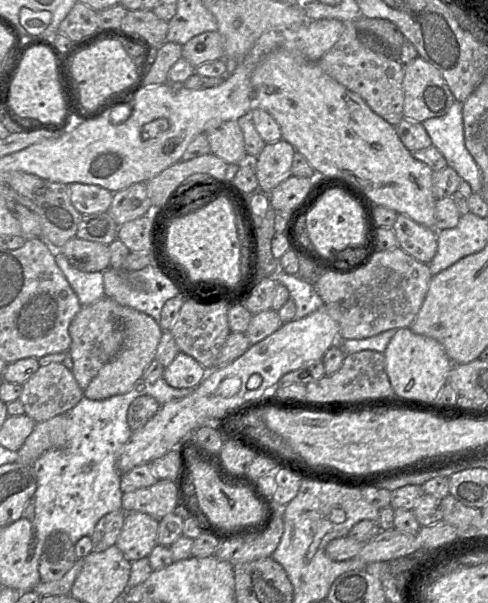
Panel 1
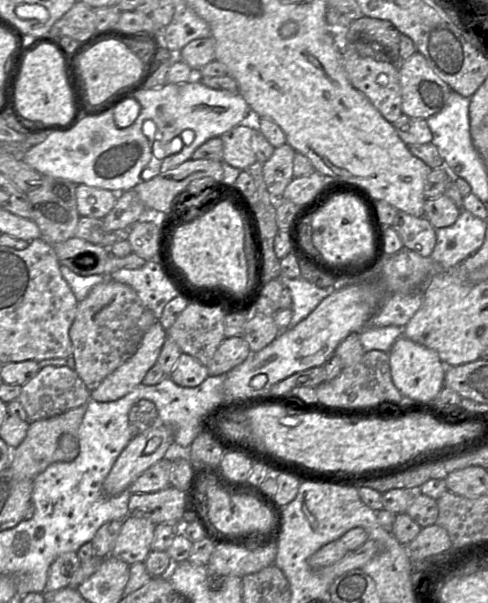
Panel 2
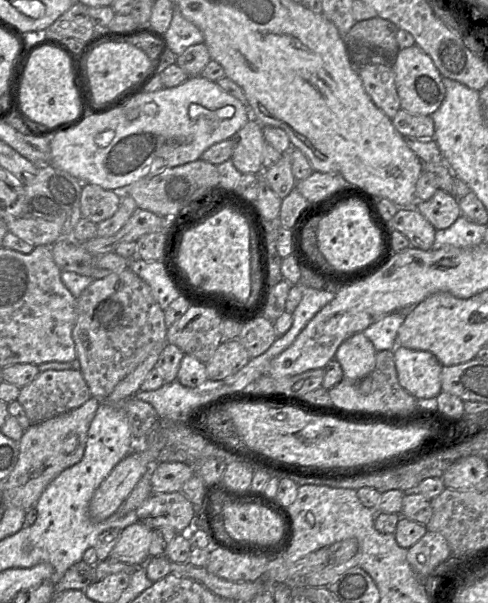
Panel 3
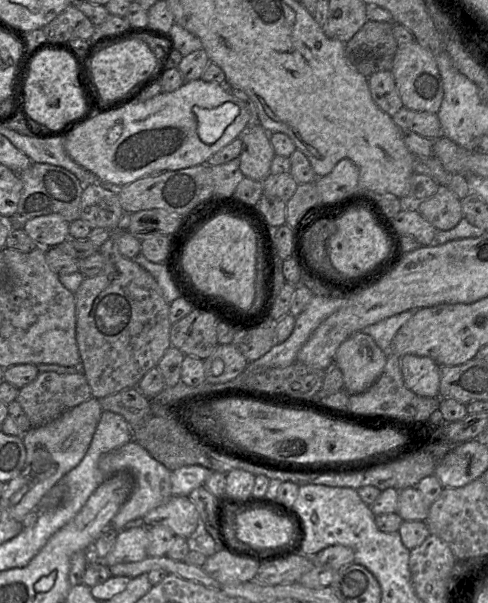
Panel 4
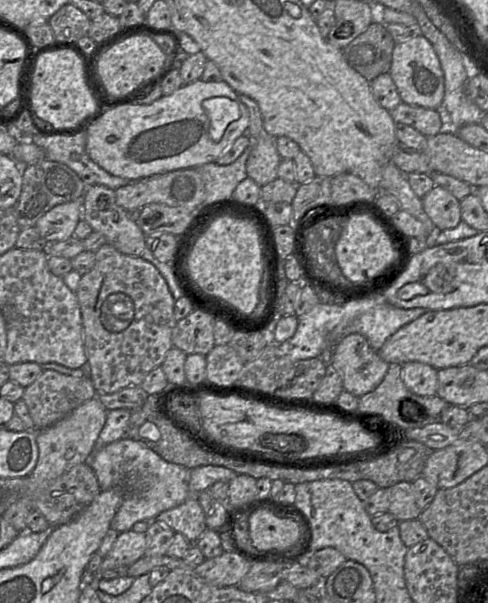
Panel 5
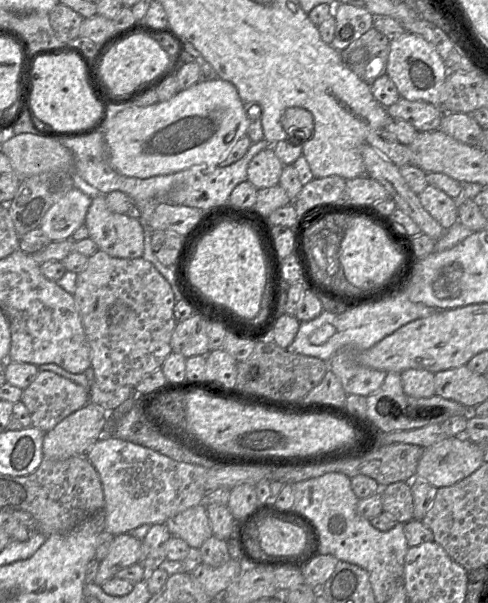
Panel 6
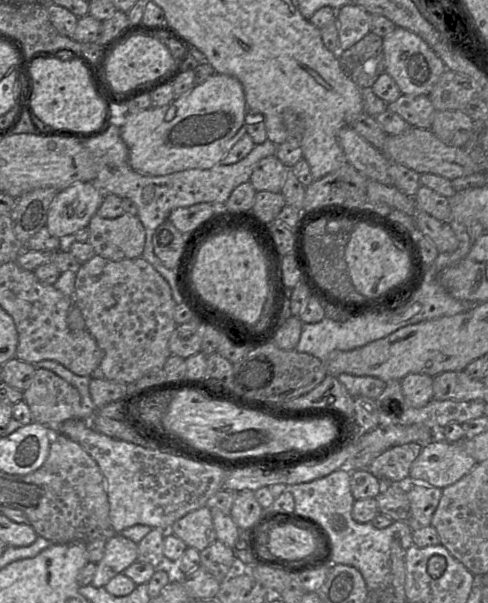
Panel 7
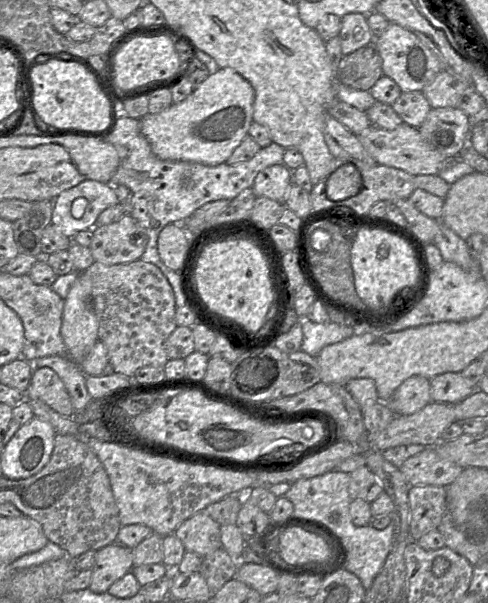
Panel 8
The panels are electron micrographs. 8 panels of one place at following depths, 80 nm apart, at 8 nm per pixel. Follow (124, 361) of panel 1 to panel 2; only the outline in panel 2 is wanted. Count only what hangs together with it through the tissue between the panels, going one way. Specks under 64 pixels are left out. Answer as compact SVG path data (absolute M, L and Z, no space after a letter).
M157 321L143 336L135 354L109 374L91 391L90 399L97 402L116 401L142 383L146 373L156 364L167 333Z

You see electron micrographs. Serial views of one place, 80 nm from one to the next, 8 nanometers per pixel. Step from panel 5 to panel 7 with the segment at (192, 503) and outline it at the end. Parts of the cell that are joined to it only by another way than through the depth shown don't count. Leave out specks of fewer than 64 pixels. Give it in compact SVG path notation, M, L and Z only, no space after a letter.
M205 505L175 521L168 532L199 552L217 540L211 510Z

